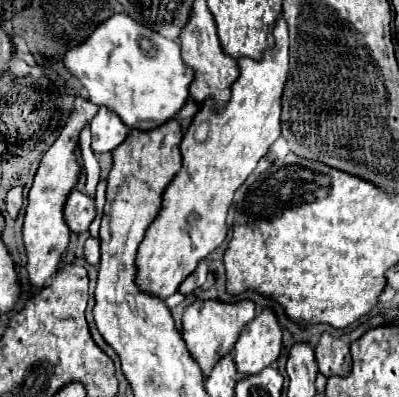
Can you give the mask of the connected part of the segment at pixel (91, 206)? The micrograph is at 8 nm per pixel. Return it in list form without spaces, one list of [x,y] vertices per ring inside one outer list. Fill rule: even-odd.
[[[73,190],[65,202],[65,222],[67,222],[69,230],[75,234],[87,232],[95,214],[97,214],[95,200],[79,190]]]

